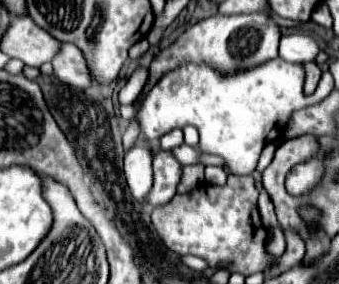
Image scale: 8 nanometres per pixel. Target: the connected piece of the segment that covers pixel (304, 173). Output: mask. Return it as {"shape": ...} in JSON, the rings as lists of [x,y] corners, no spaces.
{"shape":[[[319,157],[293,167],[293,171],[287,175],[285,187],[291,195],[301,195],[313,189],[321,181],[321,177],[323,177],[323,161]]]}

